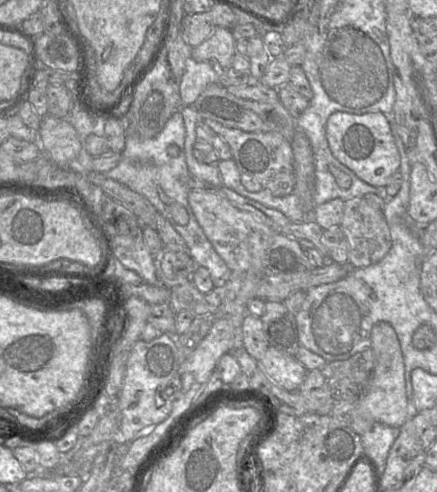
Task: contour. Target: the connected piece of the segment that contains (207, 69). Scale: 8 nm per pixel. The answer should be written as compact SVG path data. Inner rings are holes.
M190 57L180 83L183 105L193 105L209 84L219 82L221 75L222 72L217 72L210 61L199 62Z

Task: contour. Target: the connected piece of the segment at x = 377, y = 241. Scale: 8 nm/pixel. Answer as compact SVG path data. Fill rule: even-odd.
M362 197L352 198L344 202L343 218L338 227L347 238L347 263L353 269L376 264L391 249L392 239L390 228L383 210L373 207Z

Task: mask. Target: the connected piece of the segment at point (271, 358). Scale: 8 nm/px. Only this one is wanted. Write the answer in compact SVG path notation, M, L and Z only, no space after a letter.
M270 346L260 363L267 376L287 391L298 391L308 372L294 356Z

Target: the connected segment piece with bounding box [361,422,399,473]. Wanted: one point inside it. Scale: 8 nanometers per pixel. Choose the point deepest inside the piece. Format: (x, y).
(377, 442)

